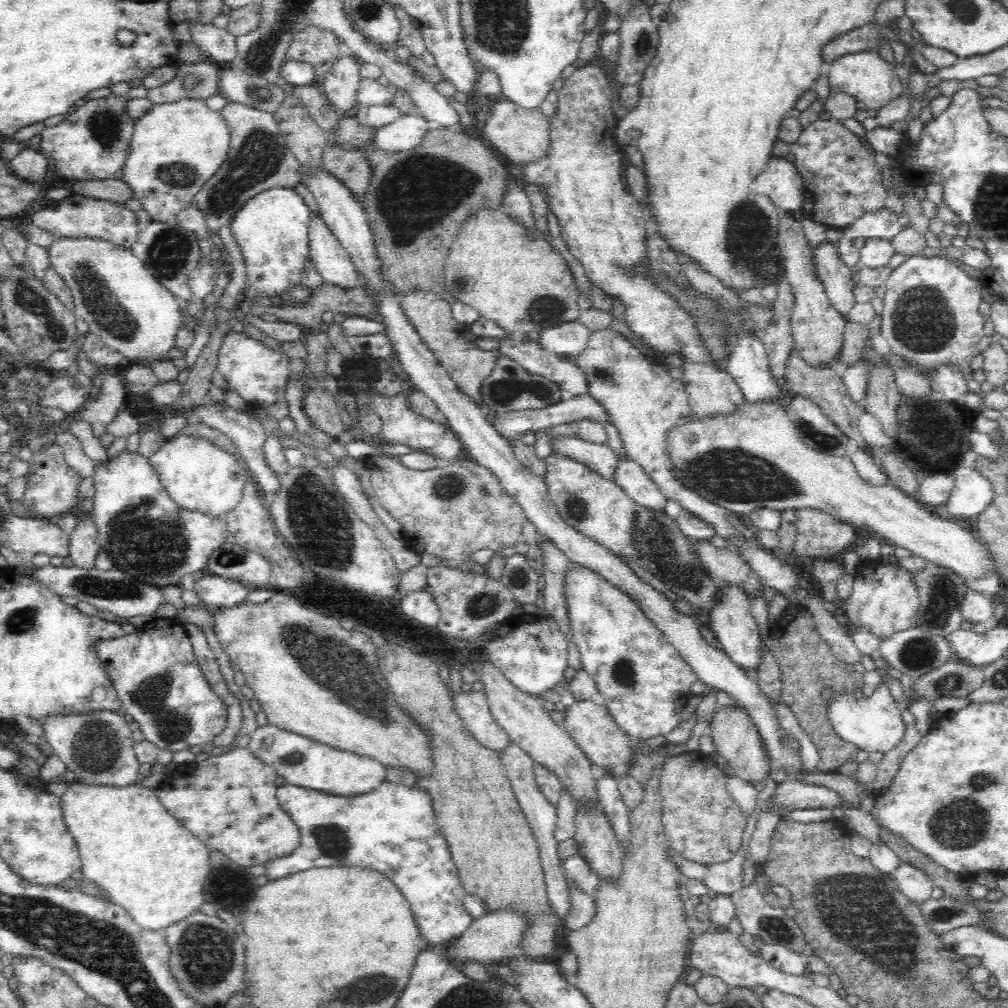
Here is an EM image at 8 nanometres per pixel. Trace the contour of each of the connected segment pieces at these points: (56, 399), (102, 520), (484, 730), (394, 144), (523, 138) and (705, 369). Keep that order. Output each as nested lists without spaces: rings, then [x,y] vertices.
[[[76,355],[74,356],[75,362],[67,369],[68,374],[66,374],[66,376],[62,376],[62,378],[53,378],[48,384],[48,386],[46,386],[46,388],[45,387],[42,388],[43,392],[41,393],[40,396],[41,405],[43,405],[44,407],[60,409],[62,410],[62,412],[65,412],[67,416],[81,412],[88,404],[87,401],[89,397],[89,394],[87,393],[86,390],[84,390],[84,388],[80,385],[77,379],[78,372],[80,372],[79,371],[80,367],[78,367],[78,359],[76,359]]]
[[[124,450],[119,457],[108,457],[104,462],[98,462],[92,478],[95,486],[92,515],[98,544],[110,555],[116,569],[140,582],[163,589],[169,584],[178,585],[186,574],[194,574],[198,570],[206,572],[212,551],[230,539],[228,527],[223,519],[198,511],[185,511],[178,507],[160,483],[160,478],[148,458],[140,453]]]
[[[484,691],[458,693],[452,696],[452,703],[458,718],[480,745],[493,751],[504,750],[508,746],[509,736],[494,720]]]
[[[400,115],[390,125],[375,130],[369,149],[386,152],[402,152],[416,148],[428,131],[428,123],[422,116]]]
[[[500,97],[499,102],[496,102],[487,113],[485,124],[484,137],[489,142],[488,146],[502,152],[514,164],[523,165],[540,160],[549,147],[550,121],[546,119],[540,107],[526,110],[512,101]]]
[[[684,360],[682,384],[686,390],[693,418],[714,418],[737,412],[745,404],[741,389],[724,370],[722,364],[690,363]]]

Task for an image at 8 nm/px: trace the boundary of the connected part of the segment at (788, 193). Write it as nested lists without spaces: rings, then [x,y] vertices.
[[[770,156],[762,174],[756,178],[756,189],[769,196],[781,212],[797,214],[804,204],[802,195],[804,181],[796,167],[785,158]]]

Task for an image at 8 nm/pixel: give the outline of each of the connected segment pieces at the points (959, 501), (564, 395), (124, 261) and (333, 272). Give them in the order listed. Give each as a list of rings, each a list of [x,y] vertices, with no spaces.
[[[958,464],[950,476],[954,478],[955,485],[944,503],[944,517],[974,520],[993,503],[994,489],[976,468],[965,468]]]
[[[509,336],[500,341],[499,352],[514,360],[517,364],[520,364],[520,366],[528,370],[531,374],[539,375],[555,382],[561,389],[561,401],[588,394],[586,376],[578,369],[578,366],[545,350],[539,343],[522,342],[520,338]]]
[[[57,238],[49,247],[49,267],[57,272],[73,298],[75,318],[82,318],[89,332],[96,334],[103,344],[122,354],[131,364],[149,365],[169,360],[168,352],[175,348],[175,338],[184,323],[179,300],[150,274],[145,264],[134,253],[110,241],[90,238]]]
[[[311,210],[308,232],[310,264],[322,280],[346,290],[359,286],[357,270],[349,254],[323,219],[318,214],[311,214]]]

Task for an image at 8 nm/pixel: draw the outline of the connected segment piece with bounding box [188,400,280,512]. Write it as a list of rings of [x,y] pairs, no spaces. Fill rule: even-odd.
[[[207,400],[203,404],[192,408],[188,414],[188,421],[192,424],[204,423],[206,426],[223,432],[232,440],[232,443],[234,443],[234,445],[238,447],[238,451],[240,451],[238,458],[249,469],[249,477],[256,481],[256,485],[258,485],[258,489],[260,489],[260,495],[262,495],[262,501],[264,501],[264,507],[266,507],[269,512],[271,500],[276,496],[276,492],[278,492],[280,488],[280,478],[270,470],[263,455],[266,433],[260,421],[254,419],[252,414],[248,414],[246,411],[236,412],[236,410],[233,410],[226,403],[217,404],[211,400]]]

